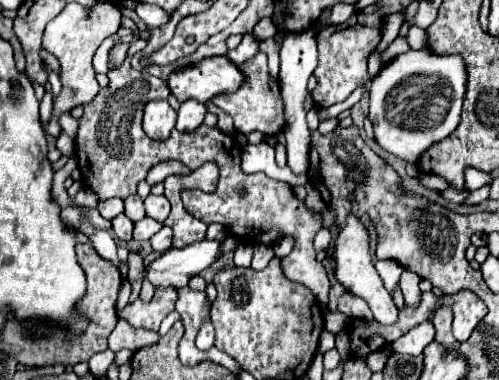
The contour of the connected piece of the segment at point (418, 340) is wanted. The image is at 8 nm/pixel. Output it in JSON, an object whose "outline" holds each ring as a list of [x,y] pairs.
{"outline":[[[430,320],[414,326],[412,330],[408,330],[404,336],[400,336],[396,342],[392,342],[390,350],[398,352],[398,354],[412,354],[418,356],[422,354],[422,350],[434,340],[434,326]]]}

